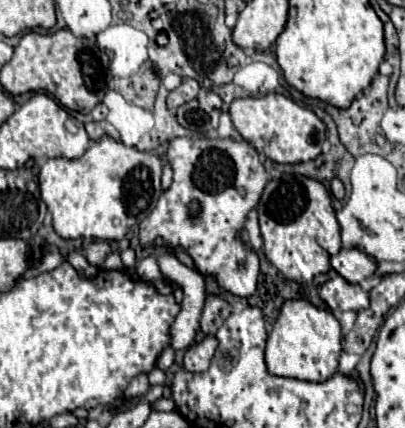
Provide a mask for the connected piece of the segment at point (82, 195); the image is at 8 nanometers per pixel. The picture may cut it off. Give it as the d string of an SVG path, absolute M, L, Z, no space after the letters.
M102 137L80 159L48 159L40 167L38 187L60 237L120 241L158 203L160 175L162 163L156 155L126 147L112 137Z

